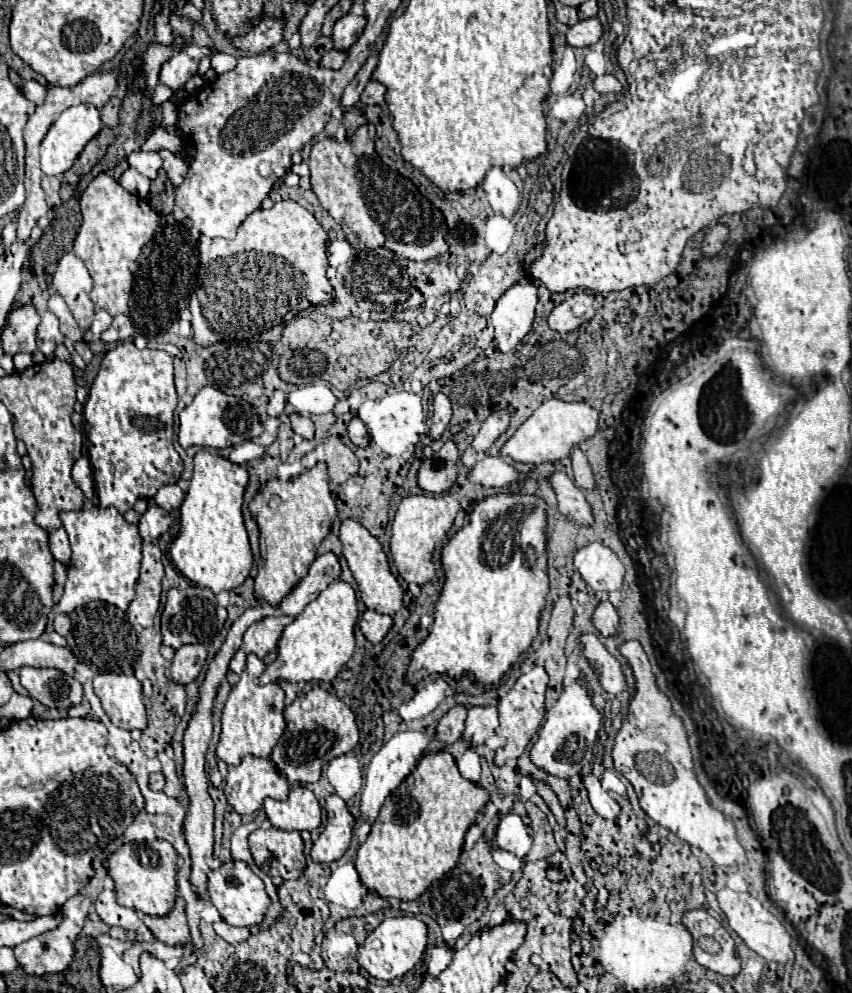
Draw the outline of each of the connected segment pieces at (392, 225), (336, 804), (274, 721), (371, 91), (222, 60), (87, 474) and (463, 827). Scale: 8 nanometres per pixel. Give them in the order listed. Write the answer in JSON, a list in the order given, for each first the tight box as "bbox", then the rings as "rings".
[{"bbox":[311,123,449,261],"rings":[[[365,123],[357,127],[345,141],[325,137],[311,149],[311,189],[319,197],[329,215],[343,227],[345,239],[359,251],[385,247],[397,257],[411,261],[429,261],[443,255],[449,245],[445,241],[447,223],[443,213],[429,203],[425,195],[397,171],[389,169],[375,153],[375,127]]]},{"bbox":[311,795,355,863],"rings":[[[339,795],[327,797],[327,825],[319,839],[313,843],[311,857],[319,863],[331,863],[343,857],[351,845],[351,833],[355,817],[349,813],[345,801]]]},{"bbox":[217,655,285,765],"rings":[[[247,655],[247,667],[241,673],[241,681],[231,689],[229,699],[225,703],[221,717],[223,731],[217,747],[217,757],[223,759],[227,765],[239,765],[245,755],[269,757],[279,737],[285,731],[285,719],[283,719],[285,693],[279,683],[259,685],[259,677],[265,671],[265,667],[267,665],[257,655]]]},{"bbox":[361,79,387,105],"rings":[[[371,79],[371,81],[367,83],[367,87],[365,87],[365,91],[361,93],[361,101],[363,101],[365,105],[383,105],[383,103],[385,103],[385,91],[387,91],[387,89],[385,89],[383,83]]]},{"bbox":[211,53,237,75],"rings":[[[213,53],[211,55],[211,67],[221,75],[225,71],[231,71],[237,65],[237,59],[229,53]]]},{"bbox":[73,457,95,499],"rings":[[[81,457],[75,465],[73,465],[73,481],[79,485],[79,489],[83,491],[83,495],[87,499],[93,499],[95,491],[93,491],[93,481],[91,481],[91,467],[89,467],[89,459]]]},{"bbox":[357,751,489,901],"rings":[[[449,751],[427,753],[385,799],[367,841],[357,851],[357,873],[381,897],[415,901],[433,881],[451,871],[463,851],[465,833],[485,807],[489,793],[461,777]]]}]

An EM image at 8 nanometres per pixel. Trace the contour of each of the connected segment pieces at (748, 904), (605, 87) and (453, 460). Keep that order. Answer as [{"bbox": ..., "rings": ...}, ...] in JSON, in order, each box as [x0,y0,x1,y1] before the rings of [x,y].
[{"bbox":[719,889,795,965],"rings":[[[729,889],[727,891],[727,899],[719,899],[719,903],[721,903],[721,909],[725,911],[725,915],[729,919],[731,929],[745,941],[745,945],[751,951],[755,951],[763,959],[777,961],[777,963],[783,963],[783,965],[793,963],[795,953],[791,949],[791,935],[787,933],[783,923],[761,905],[759,899],[751,897],[749,893],[737,893],[737,891]]]},{"bbox":[593,75,623,95],"rings":[[[601,75],[601,77],[595,77],[593,87],[595,87],[595,91],[601,93],[601,95],[607,95],[607,93],[621,93],[621,89],[623,89],[615,75]]]},{"bbox":[419,441,459,493],"rings":[[[447,441],[431,459],[425,459],[419,467],[419,487],[429,493],[443,493],[451,489],[457,479],[459,451],[453,441]]]}]

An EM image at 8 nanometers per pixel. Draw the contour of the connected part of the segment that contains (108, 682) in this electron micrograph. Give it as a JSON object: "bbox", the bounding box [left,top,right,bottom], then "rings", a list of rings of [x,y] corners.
{"bbox":[93,673,147,731],"rings":[[[101,673],[93,679],[93,685],[113,725],[127,731],[147,727],[143,691],[135,675]]]}

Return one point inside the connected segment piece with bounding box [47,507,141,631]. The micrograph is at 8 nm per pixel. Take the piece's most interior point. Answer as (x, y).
(106, 549)

